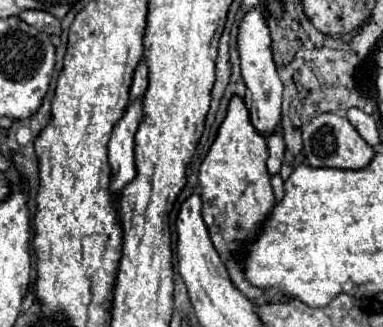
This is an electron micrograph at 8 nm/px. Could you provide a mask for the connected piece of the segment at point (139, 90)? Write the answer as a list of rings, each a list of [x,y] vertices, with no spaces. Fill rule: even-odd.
[[[141,60],[135,74],[133,74],[133,84],[131,84],[131,90],[129,90],[131,98],[141,98],[145,94],[145,90],[147,90],[147,72],[149,72],[147,64],[145,64],[145,60]]]

